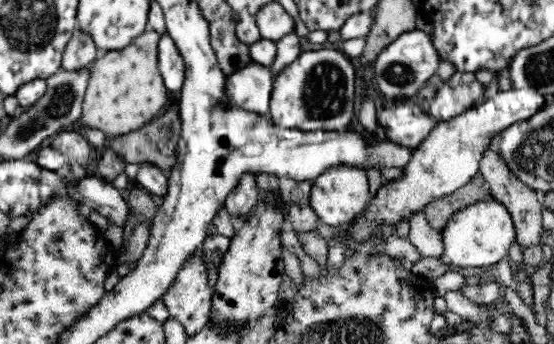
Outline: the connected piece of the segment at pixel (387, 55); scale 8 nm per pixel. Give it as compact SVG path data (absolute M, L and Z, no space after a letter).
M415 29L404 32L394 41L391 41L376 57L377 81L379 92L389 100L410 98L435 74L441 62L434 44L426 32Z

